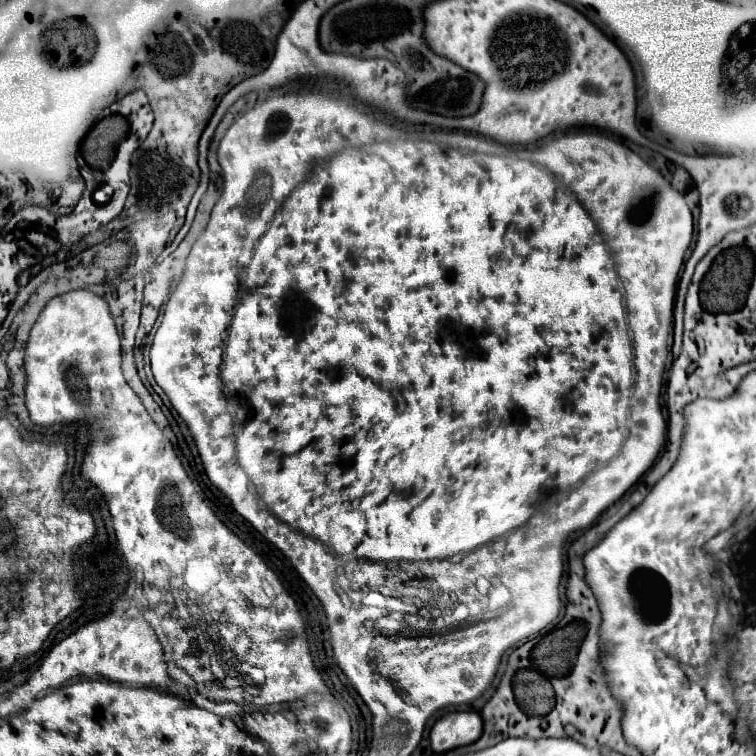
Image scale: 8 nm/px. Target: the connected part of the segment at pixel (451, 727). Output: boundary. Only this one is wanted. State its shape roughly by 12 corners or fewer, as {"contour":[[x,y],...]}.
{"contour":[[451,712],[431,728],[431,748],[449,752],[483,734],[477,712]]}

